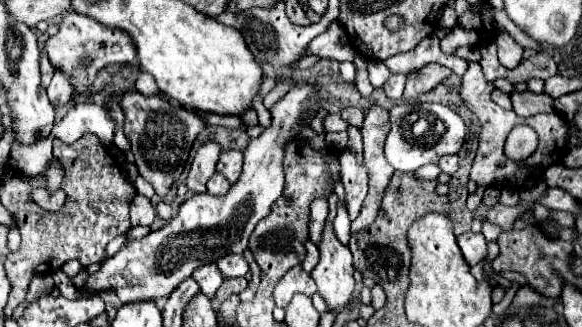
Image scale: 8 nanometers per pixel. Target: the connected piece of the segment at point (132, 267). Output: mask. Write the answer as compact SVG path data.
M296 84L282 96L272 112L272 124L258 138L250 140L244 150L244 166L240 180L232 184L228 194L194 194L188 198L178 214L160 230L152 230L140 240L128 241L100 270L89 275L82 290L114 290L122 304L138 300L158 302L170 296L186 278L192 276L196 266L216 262L228 254L242 254L248 248L248 238L254 226L268 216L272 204L284 190L284 146L306 128L320 110L318 88L310 84Z

